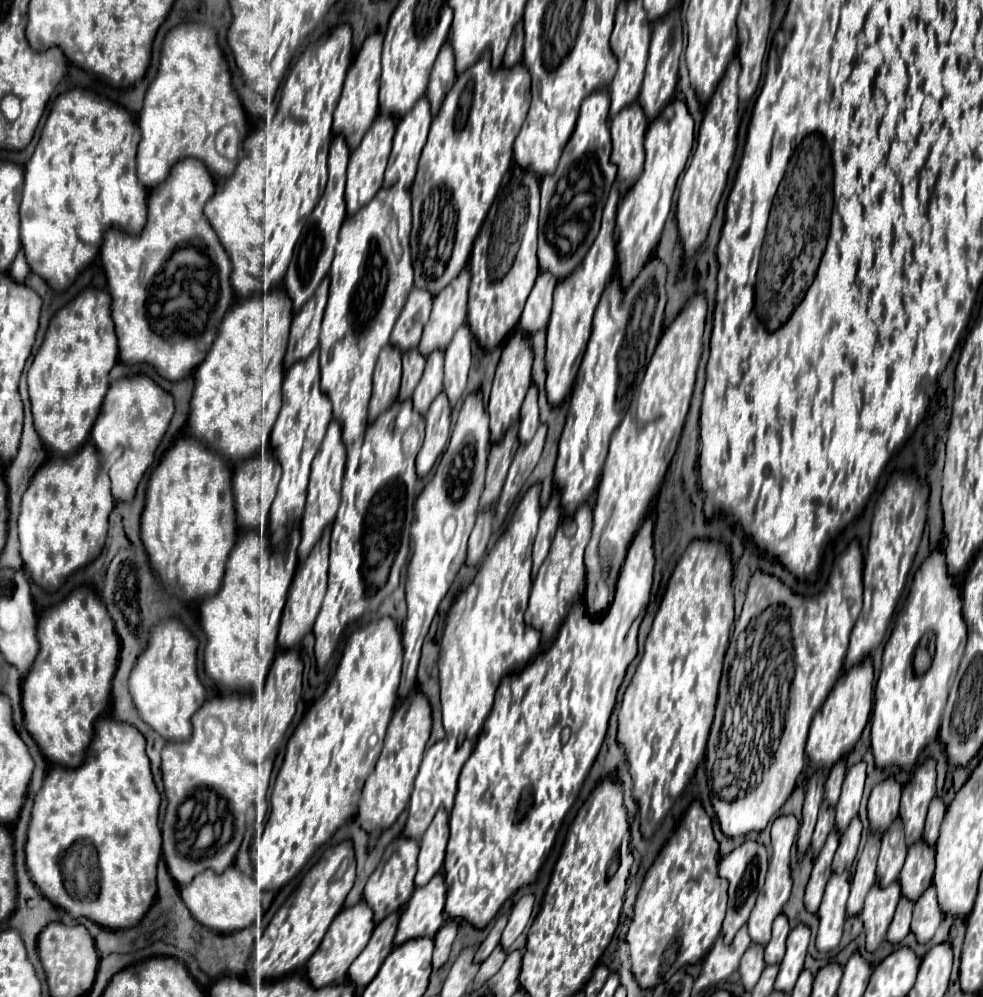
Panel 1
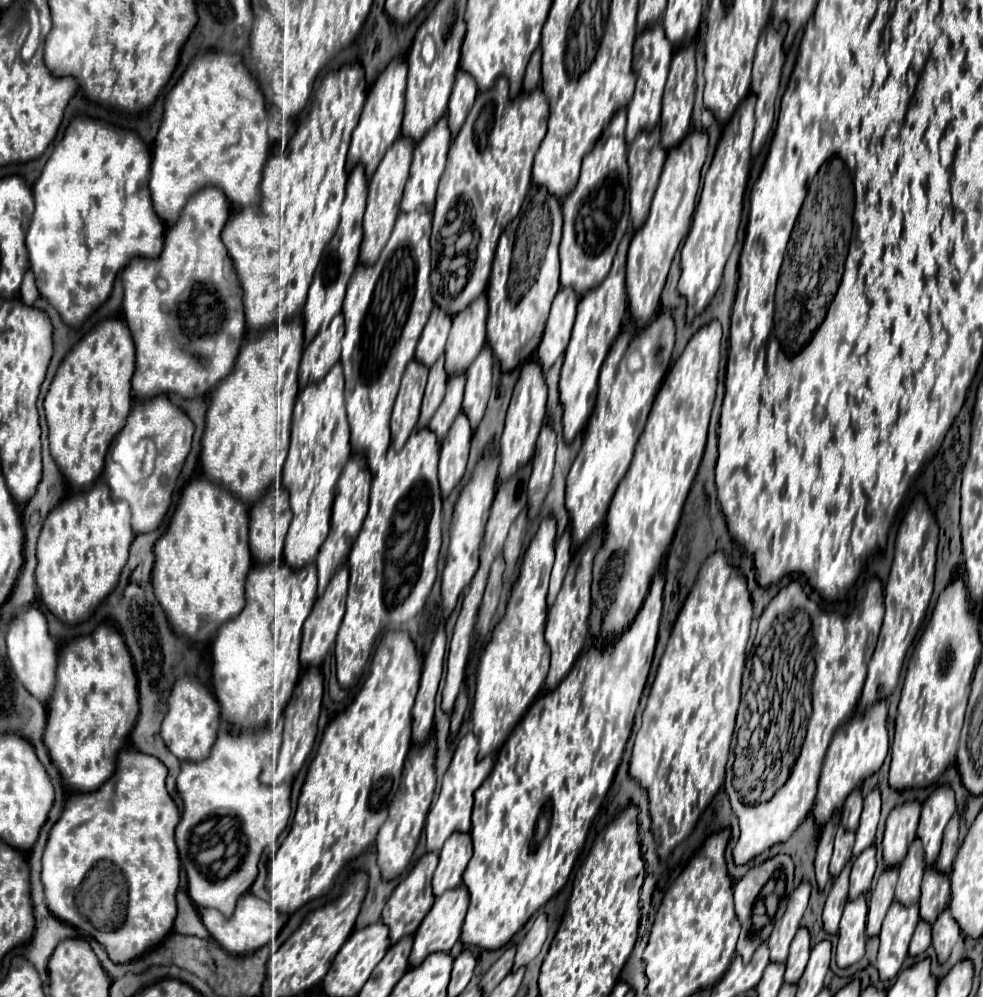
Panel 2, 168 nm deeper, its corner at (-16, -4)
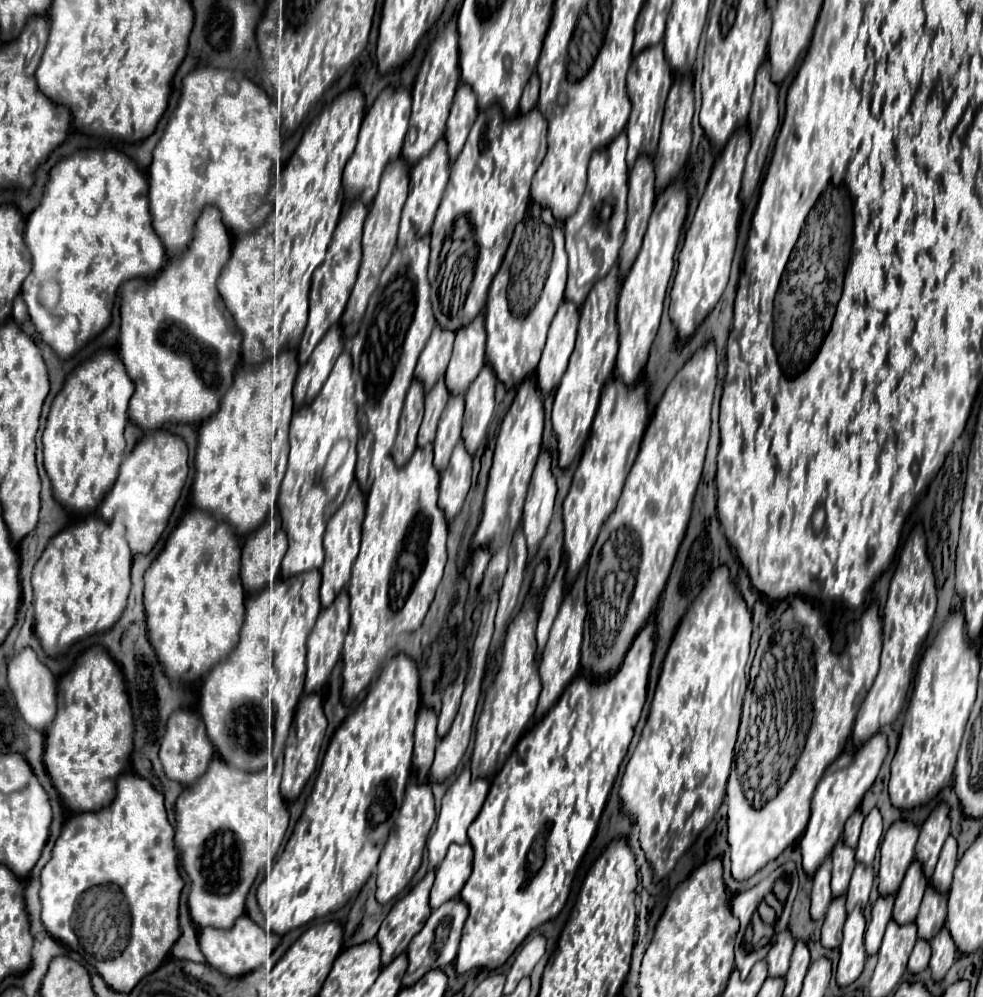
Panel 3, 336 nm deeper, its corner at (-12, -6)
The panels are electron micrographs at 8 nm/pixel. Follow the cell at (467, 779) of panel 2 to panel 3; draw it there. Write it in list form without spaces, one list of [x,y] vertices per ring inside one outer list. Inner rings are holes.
[[[468,765],[462,767],[456,781],[448,787],[448,791],[442,797],[442,807],[440,807],[440,813],[438,813],[438,819],[436,819],[436,829],[430,833],[428,843],[426,843],[426,849],[428,849],[428,855],[430,855],[430,867],[436,867],[444,859],[446,849],[448,849],[450,843],[466,843],[468,841],[466,829],[476,819],[476,815],[478,815],[478,811],[480,811],[480,807],[482,807],[482,803],[488,795],[488,787],[490,787],[488,779],[484,779],[484,777],[472,779],[470,767]]]

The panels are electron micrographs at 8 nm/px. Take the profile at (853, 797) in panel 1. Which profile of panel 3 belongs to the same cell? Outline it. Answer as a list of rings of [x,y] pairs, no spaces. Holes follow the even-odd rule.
[[[872,809],[862,825],[862,833],[860,833],[860,841],[856,847],[856,861],[868,863],[872,865],[874,855],[880,847],[880,839],[882,839],[882,817],[878,809]]]

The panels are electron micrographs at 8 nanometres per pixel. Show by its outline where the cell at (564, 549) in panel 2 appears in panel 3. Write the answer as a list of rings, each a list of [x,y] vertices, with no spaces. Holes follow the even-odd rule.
[[[562,559],[556,575],[554,575],[554,581],[548,585],[548,591],[544,595],[544,601],[542,601],[542,611],[540,611],[540,619],[538,619],[538,627],[536,627],[536,641],[538,641],[538,657],[542,655],[542,649],[544,649],[544,643],[548,641],[548,631],[556,619],[556,613],[560,609],[560,603],[562,603],[562,597],[564,597],[564,589],[566,589],[566,581],[564,581],[564,575],[566,575],[566,563]]]

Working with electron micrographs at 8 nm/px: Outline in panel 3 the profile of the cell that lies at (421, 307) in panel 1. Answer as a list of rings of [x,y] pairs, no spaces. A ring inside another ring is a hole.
[[[434,325],[432,335],[424,345],[420,359],[416,363],[416,379],[424,383],[426,391],[428,387],[432,387],[432,383],[436,383],[440,375],[444,375],[450,353],[452,353],[452,343],[454,343],[454,331]]]

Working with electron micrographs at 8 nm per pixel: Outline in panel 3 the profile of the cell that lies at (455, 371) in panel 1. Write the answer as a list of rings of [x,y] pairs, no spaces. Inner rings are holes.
[[[486,363],[466,391],[462,439],[470,455],[474,455],[474,451],[486,437],[486,429],[494,413],[494,385],[496,385],[496,375],[492,367]]]

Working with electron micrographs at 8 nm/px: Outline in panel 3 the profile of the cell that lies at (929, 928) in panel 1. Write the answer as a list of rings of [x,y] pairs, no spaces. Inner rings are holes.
[[[942,927],[940,933],[932,937],[930,945],[932,945],[932,959],[930,959],[932,979],[940,981],[956,959],[956,943],[952,941],[950,931],[946,927]]]

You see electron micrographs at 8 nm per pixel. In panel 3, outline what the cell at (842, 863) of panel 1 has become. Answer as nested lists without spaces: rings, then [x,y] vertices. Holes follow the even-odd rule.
[[[858,863],[854,873],[852,873],[852,879],[850,879],[850,887],[848,887],[848,899],[846,899],[846,909],[852,911],[856,905],[860,907],[866,907],[868,903],[868,895],[870,895],[870,889],[872,889],[872,883],[874,883],[874,873],[872,873],[872,867],[870,865],[864,865],[864,863]]]

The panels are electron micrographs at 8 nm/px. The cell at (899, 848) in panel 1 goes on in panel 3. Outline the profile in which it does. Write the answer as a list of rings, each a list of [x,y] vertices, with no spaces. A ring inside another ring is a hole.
[[[912,861],[902,879],[902,885],[896,893],[896,903],[894,903],[894,913],[892,913],[896,923],[904,925],[904,923],[912,923],[916,919],[926,887],[928,887],[928,879],[924,877],[920,863]]]

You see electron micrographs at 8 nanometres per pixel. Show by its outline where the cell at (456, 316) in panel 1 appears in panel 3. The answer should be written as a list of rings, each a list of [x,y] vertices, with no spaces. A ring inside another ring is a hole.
[[[480,313],[474,321],[456,331],[454,351],[446,369],[446,387],[452,395],[464,393],[468,383],[480,373],[480,367],[484,367],[484,343],[484,313]]]

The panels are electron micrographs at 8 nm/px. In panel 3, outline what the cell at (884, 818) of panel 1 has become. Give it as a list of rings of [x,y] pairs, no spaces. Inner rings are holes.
[[[896,821],[884,833],[880,845],[880,871],[878,871],[878,891],[882,895],[896,893],[900,887],[900,879],[908,865],[914,859],[914,845],[918,839],[918,825],[912,821]]]

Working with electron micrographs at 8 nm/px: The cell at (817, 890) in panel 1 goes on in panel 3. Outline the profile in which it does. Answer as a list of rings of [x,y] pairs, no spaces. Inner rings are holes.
[[[844,895],[834,897],[828,911],[826,911],[826,919],[822,925],[822,945],[836,949],[840,947],[840,939],[842,939],[842,925],[846,919],[846,909],[844,909]]]

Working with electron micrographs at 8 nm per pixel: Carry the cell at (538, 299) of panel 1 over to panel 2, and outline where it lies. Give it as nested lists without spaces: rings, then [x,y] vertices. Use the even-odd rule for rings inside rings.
[[[564,287],[558,291],[552,303],[552,311],[548,317],[548,325],[546,325],[542,343],[536,351],[536,357],[544,373],[556,363],[560,355],[564,355],[568,347],[570,333],[572,333],[574,319],[576,319],[576,305],[578,305],[578,295],[574,289]]]

